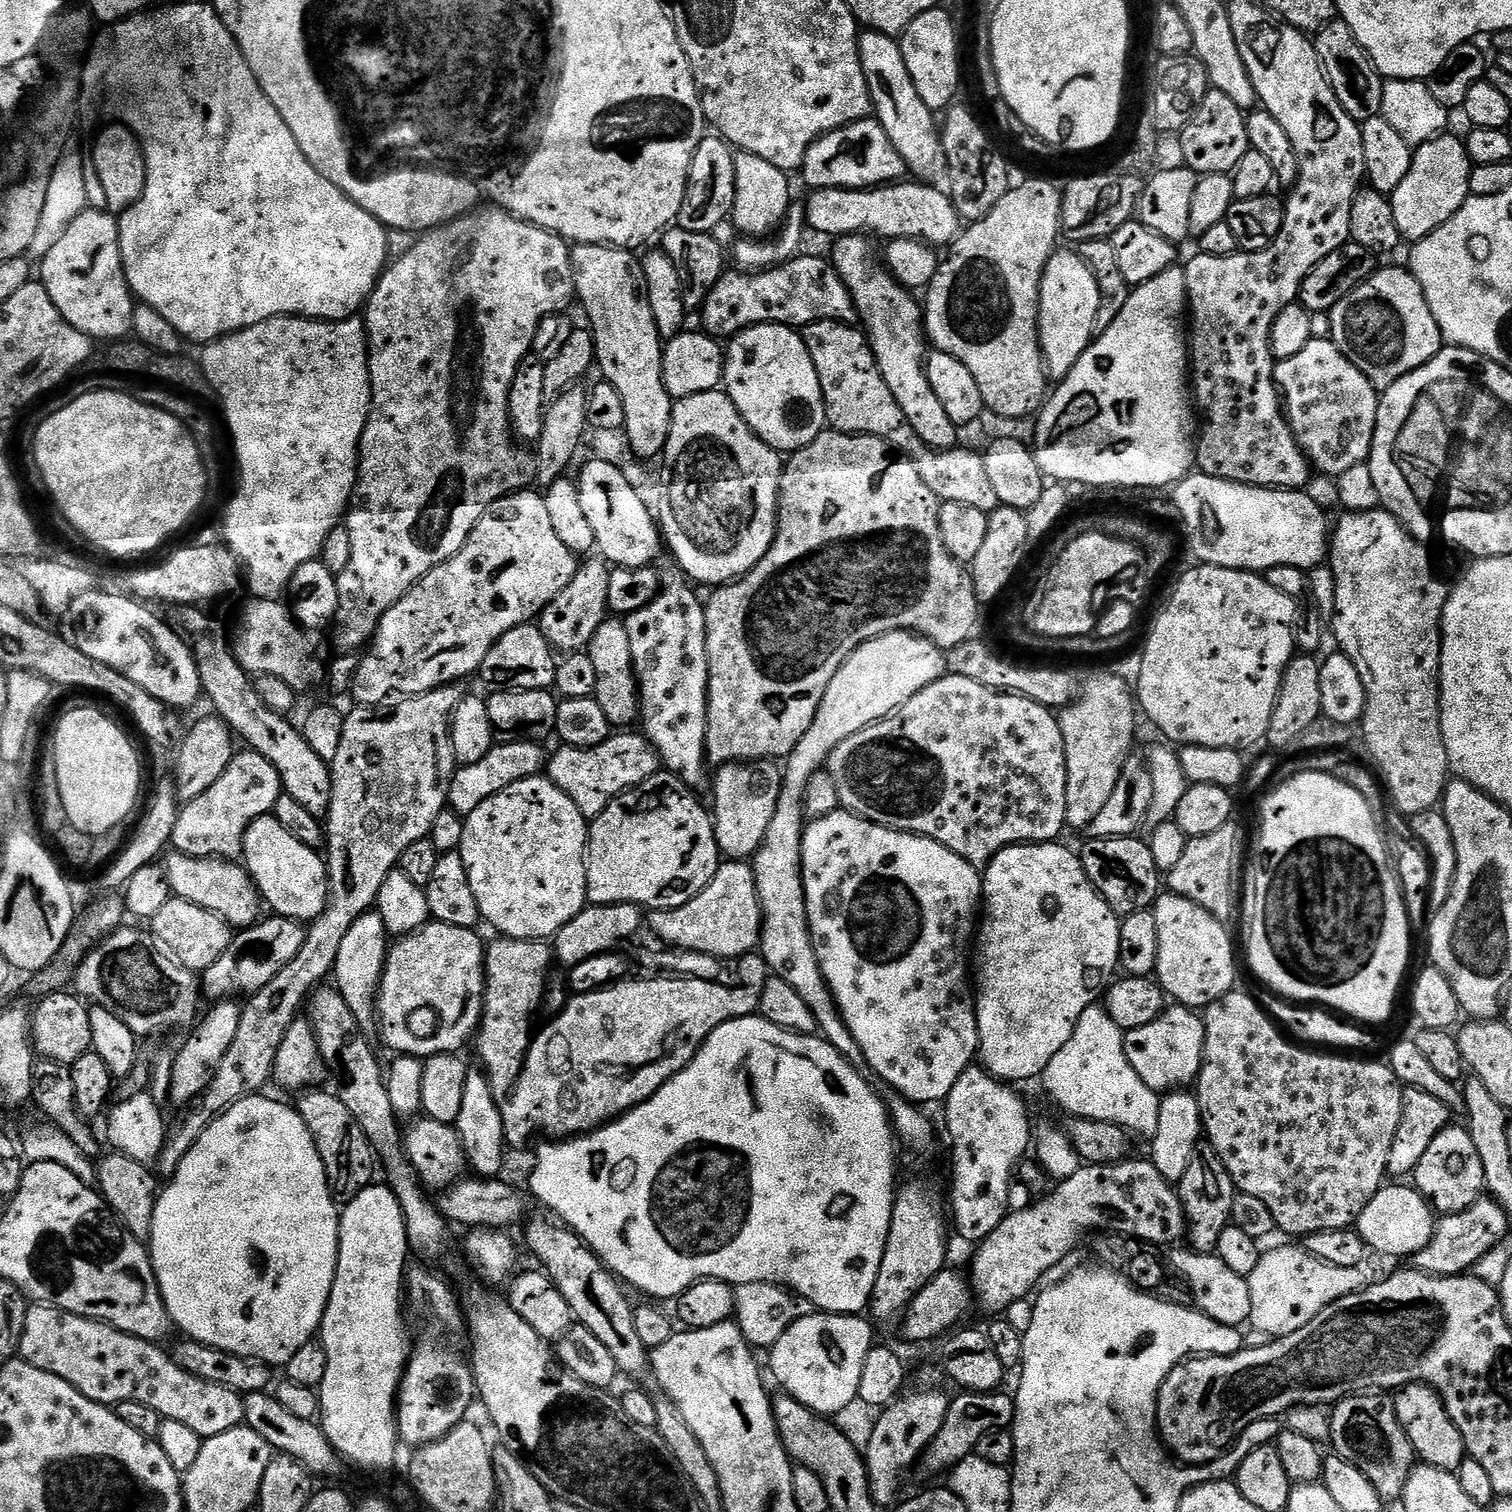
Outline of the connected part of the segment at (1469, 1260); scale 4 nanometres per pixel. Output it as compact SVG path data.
M1481 1198L1461 1212L1455 1212L1449 1216L1441 1215L1435 1221L1432 1230L1432 1240L1426 1242L1422 1250L1418 1250L1414 1257L1414 1266L1419 1272L1428 1272L1431 1276L1463 1276L1470 1269L1475 1267L1477 1261L1501 1243L1500 1239L1507 1234L1510 1222L1506 1218L1504 1211L1496 1205L1496 1201L1491 1198Z

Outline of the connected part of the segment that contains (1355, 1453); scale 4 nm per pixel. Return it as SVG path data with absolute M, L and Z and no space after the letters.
M1353 1394L1336 1401L1330 1412L1328 1440L1332 1444L1331 1451L1361 1472L1381 1501L1396 1502L1403 1491L1404 1480L1414 1466L1414 1453L1393 1405L1380 1396L1383 1395Z

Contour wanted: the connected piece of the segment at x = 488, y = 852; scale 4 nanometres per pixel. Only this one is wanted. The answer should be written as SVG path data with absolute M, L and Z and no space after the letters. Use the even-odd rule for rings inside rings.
M547 775L531 776L522 778L522 782L514 782L514 786L506 786L498 794L486 798L478 810L470 813L464 821L464 833L462 842L458 849L462 862L466 862L466 874L470 877L470 887L474 890L474 898L478 898L478 910L480 911L483 923L493 924L497 928L501 937L509 940L538 940L547 941L555 937L556 933L561 932L573 920L573 918L588 904L588 883L586 882L586 870L588 869L588 830L590 824L585 816L554 786L554 782L548 779Z

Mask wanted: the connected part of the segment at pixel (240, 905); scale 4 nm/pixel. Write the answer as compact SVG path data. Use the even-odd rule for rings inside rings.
M172 850L167 853L162 867L175 899L194 902L194 906L202 906L206 910L218 914L236 930L250 928L257 920L261 919L262 897L256 888L256 883L252 880L252 875L249 874L247 868L239 863L210 856L183 856L181 852Z

